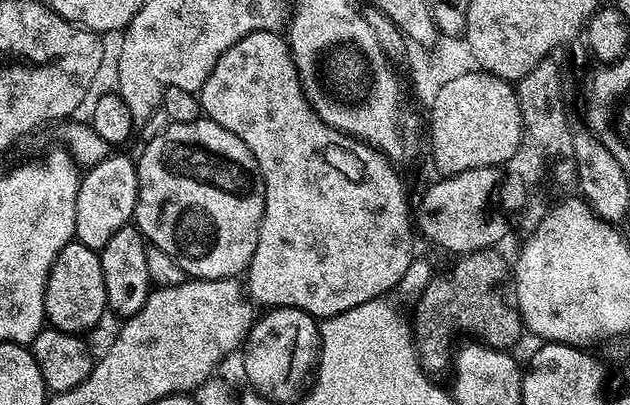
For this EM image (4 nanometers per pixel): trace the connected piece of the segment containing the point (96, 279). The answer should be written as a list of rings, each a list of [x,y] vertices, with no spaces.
[[[68,242],[58,254],[58,260],[54,260],[48,277],[44,301],[47,325],[66,334],[80,336],[84,334],[83,330],[94,329],[107,310],[108,297],[99,253],[86,248],[86,244],[81,242]]]

